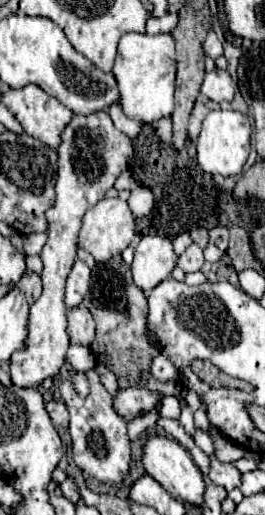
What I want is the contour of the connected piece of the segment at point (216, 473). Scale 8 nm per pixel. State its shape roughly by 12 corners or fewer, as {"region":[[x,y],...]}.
{"region":[[210,456],[210,480],[228,492],[240,486],[240,472]]}

